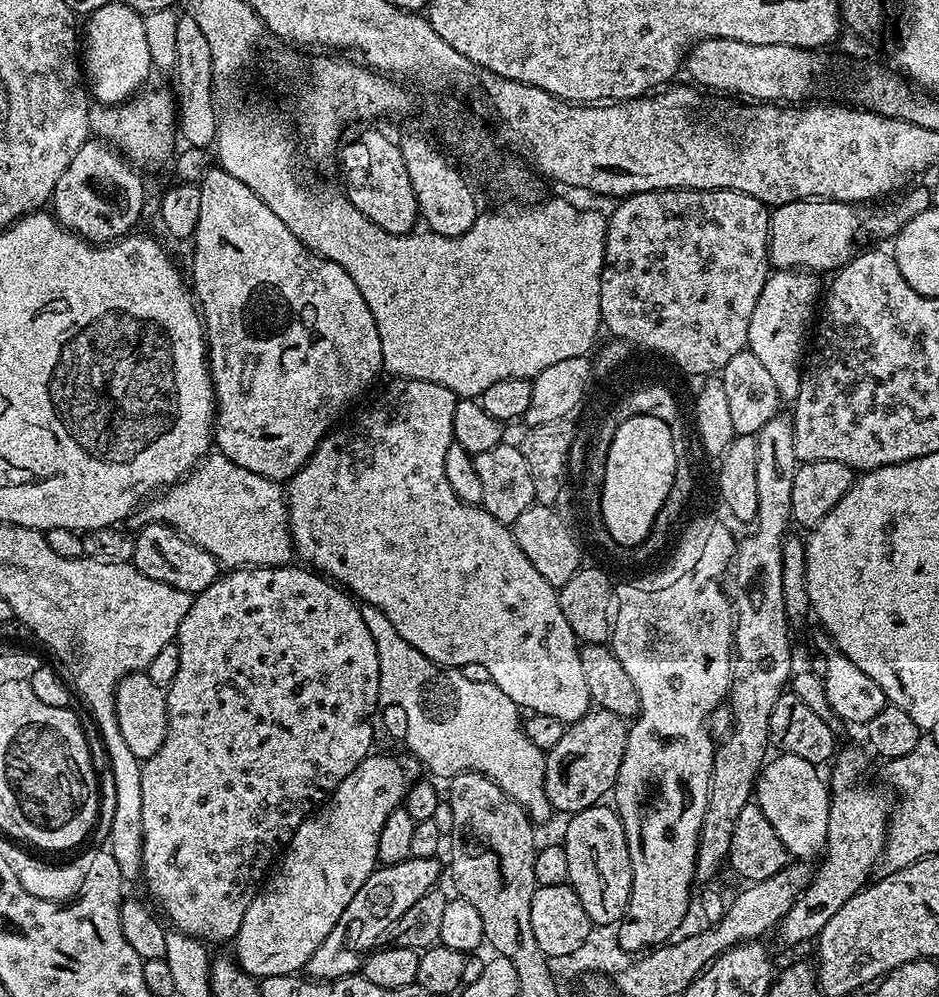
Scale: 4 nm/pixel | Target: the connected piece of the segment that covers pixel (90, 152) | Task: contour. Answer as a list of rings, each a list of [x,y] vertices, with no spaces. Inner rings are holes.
[[[90,138],[70,158],[70,166],[54,186],[50,211],[63,228],[90,244],[115,244],[129,235],[144,212],[144,180],[113,145]]]

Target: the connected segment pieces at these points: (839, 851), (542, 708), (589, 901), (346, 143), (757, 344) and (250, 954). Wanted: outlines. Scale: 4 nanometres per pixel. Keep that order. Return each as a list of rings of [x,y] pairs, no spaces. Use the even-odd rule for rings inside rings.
[[[841,747],[831,761],[827,847],[819,861],[820,870],[816,878],[807,883],[802,895],[780,920],[778,933],[780,932],[780,940],[784,944],[815,941],[826,922],[830,922],[830,918],[834,918],[834,914],[838,914],[838,910],[842,910],[842,906],[846,906],[846,902],[850,902],[850,898],[854,898],[854,894],[858,894],[869,883],[873,875],[872,867],[876,860],[878,864],[883,857],[884,841],[888,839],[890,796],[883,787],[875,788],[864,781],[864,775],[868,772],[868,760],[864,757],[865,749],[861,748]]]
[[[399,378],[391,381],[392,385],[353,422],[349,428],[333,430],[324,437],[324,440],[316,449],[310,459],[304,464],[303,468],[299,468],[292,476],[292,479],[286,484],[286,499],[288,502],[288,529],[292,535],[292,547],[295,555],[300,556],[305,565],[309,569],[315,570],[317,573],[323,574],[325,577],[331,578],[339,587],[347,590],[357,601],[369,604],[377,608],[382,614],[386,614],[386,618],[390,618],[390,626],[394,626],[394,630],[398,630],[398,634],[402,634],[402,638],[406,638],[406,642],[410,642],[410,646],[414,646],[414,650],[418,650],[422,654],[426,654],[426,658],[430,658],[436,664],[442,664],[445,668],[463,668],[467,664],[476,663],[478,666],[484,666],[490,673],[490,678],[493,684],[498,686],[498,690],[502,690],[502,694],[506,694],[510,698],[510,702],[514,702],[517,706],[528,714],[538,716],[549,716],[555,720],[559,720],[561,725],[567,726],[578,722],[583,716],[588,715],[593,707],[592,699],[590,698],[590,690],[586,687],[586,677],[582,670],[582,658],[580,657],[581,645],[576,639],[574,630],[570,630],[570,626],[566,622],[566,614],[562,614],[562,606],[557,589],[550,586],[550,582],[546,582],[546,578],[542,578],[542,574],[538,574],[538,570],[534,570],[534,566],[530,566],[530,558],[526,558],[526,554],[522,554],[522,550],[518,546],[515,536],[512,534],[509,525],[498,522],[498,518],[494,518],[489,514],[483,506],[467,504],[458,498],[458,494],[454,494],[454,490],[450,490],[450,482],[446,482],[446,450],[450,450],[450,446],[454,443],[452,435],[454,434],[454,406],[456,405],[457,397],[446,386],[438,386],[434,382],[422,382],[421,380],[401,380]]]
[[[599,803],[593,808],[571,813],[567,817],[568,825],[564,828],[562,843],[566,850],[566,859],[570,861],[568,883],[578,894],[578,902],[582,902],[593,925],[616,926],[624,919],[624,912],[630,902],[632,867],[620,813],[615,807],[604,807],[603,803]]]
[[[376,126],[361,127],[364,129],[353,140],[345,139],[338,149],[338,161],[344,171],[342,191],[363,216],[374,222],[374,226],[382,226],[382,230],[390,234],[407,236],[418,228],[418,198],[410,174],[406,174],[399,143],[372,127]]]
[[[776,270],[771,273],[758,294],[758,303],[750,318],[747,351],[762,362],[764,369],[770,373],[770,379],[778,389],[781,401],[794,402],[800,389],[800,373],[806,360],[804,343],[810,340],[810,329],[822,300],[821,277],[807,270]]]
[[[369,754],[365,760],[358,762],[358,766],[354,766],[354,770],[346,774],[346,778],[342,778],[332,795],[300,823],[283,849],[278,863],[250,902],[246,918],[242,918],[242,926],[234,937],[235,962],[247,976],[290,976],[303,970],[310,954],[314,954],[314,950],[318,950],[318,946],[326,942],[326,934],[330,934],[330,930],[334,930],[334,922],[342,918],[342,910],[350,906],[350,898],[354,898],[354,894],[362,890],[362,882],[366,882],[366,878],[370,878],[370,874],[376,871],[378,834],[382,834],[386,818],[390,818],[395,808],[403,805],[409,788],[418,776],[415,759],[399,760],[396,756],[376,755]]]

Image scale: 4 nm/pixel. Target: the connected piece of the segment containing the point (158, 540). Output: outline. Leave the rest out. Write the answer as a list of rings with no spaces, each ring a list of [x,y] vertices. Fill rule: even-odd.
[[[148,522],[143,526],[145,528],[140,533],[135,533],[134,554],[130,562],[142,574],[146,574],[146,578],[154,578],[154,582],[166,582],[166,586],[172,586],[174,590],[195,594],[206,590],[206,586],[210,586],[221,575],[222,565],[181,532],[175,532],[168,524]]]

